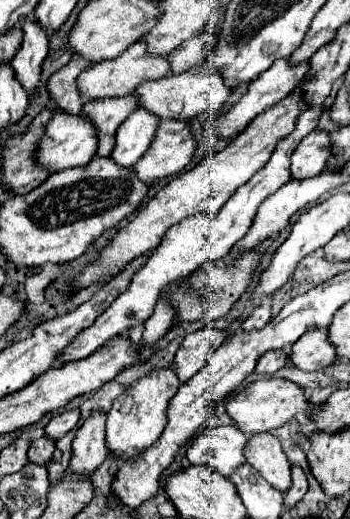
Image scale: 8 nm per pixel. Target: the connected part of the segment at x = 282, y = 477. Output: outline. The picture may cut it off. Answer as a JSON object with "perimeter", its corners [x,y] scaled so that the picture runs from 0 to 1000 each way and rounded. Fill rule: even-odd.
{"perimeter":[[[729,836],[700,852],[706,890],[797,948],[814,948],[831,933],[831,894],[820,890],[803,852],[774,836]]]}

